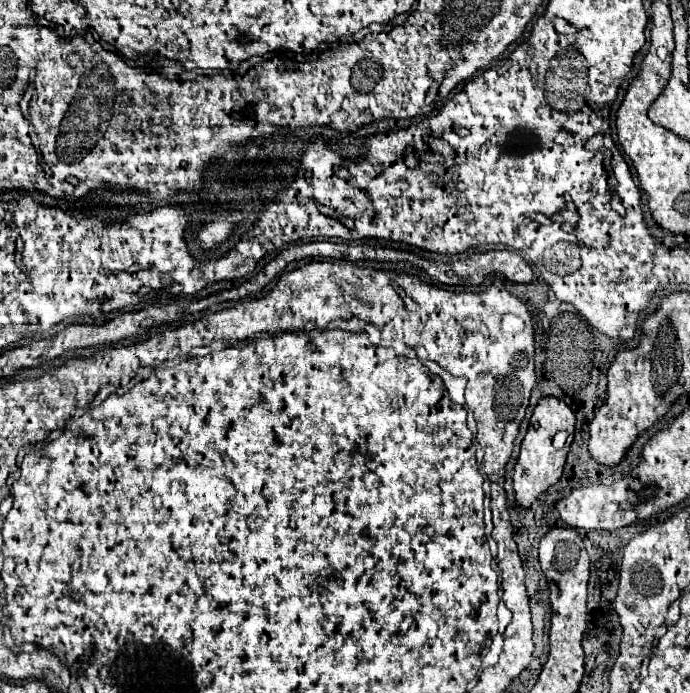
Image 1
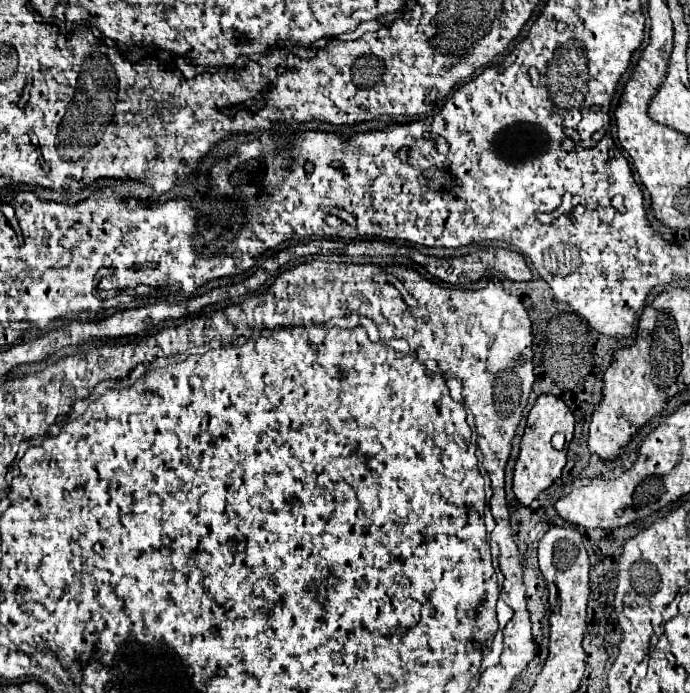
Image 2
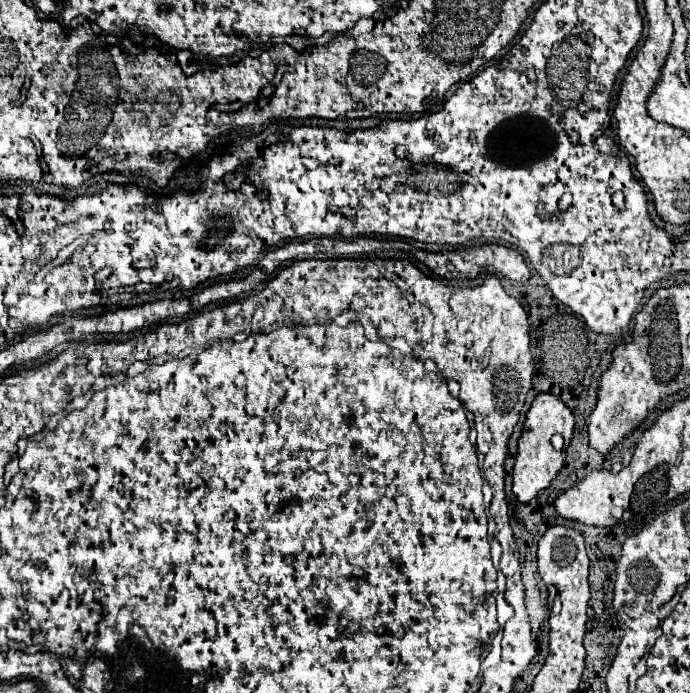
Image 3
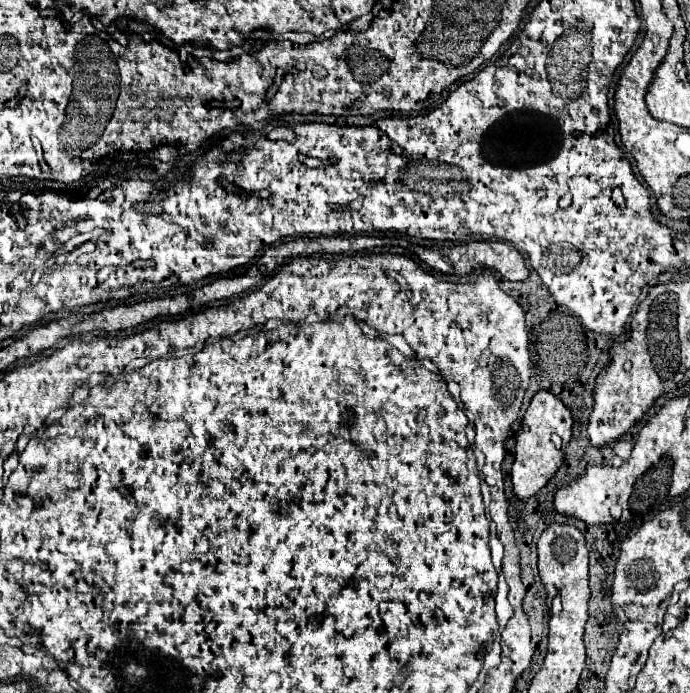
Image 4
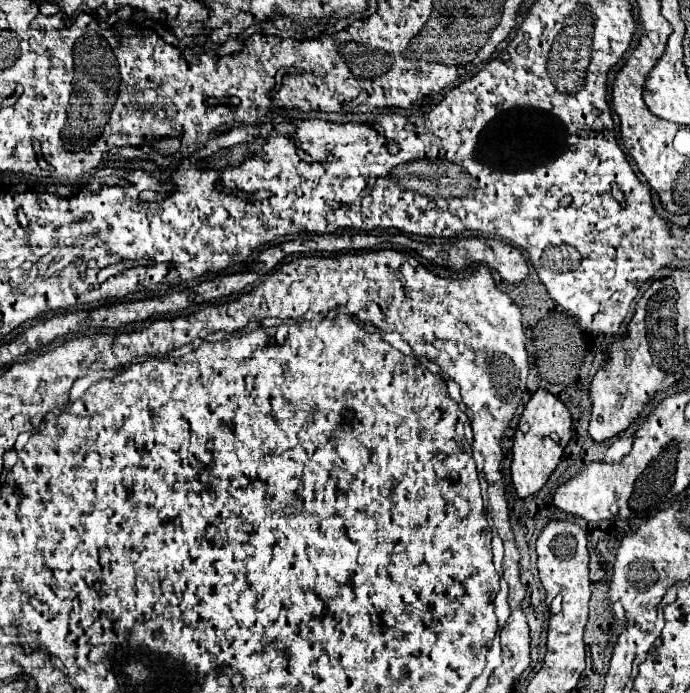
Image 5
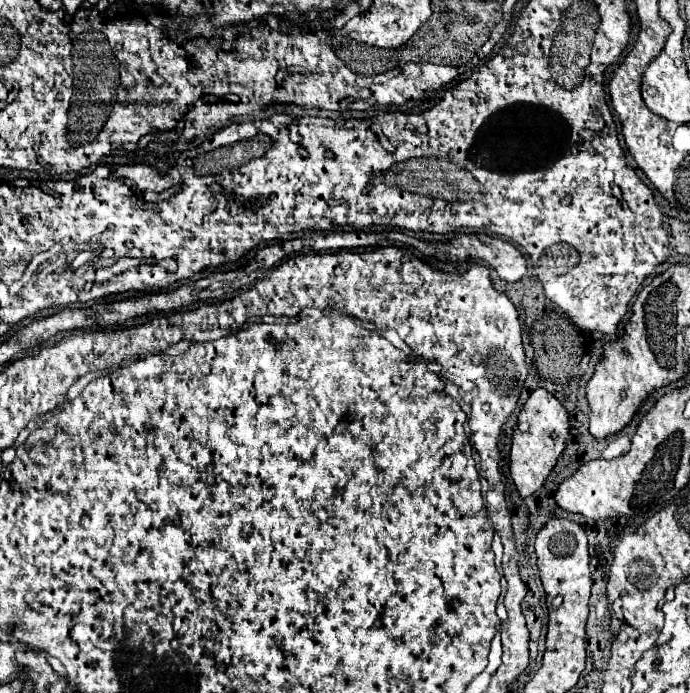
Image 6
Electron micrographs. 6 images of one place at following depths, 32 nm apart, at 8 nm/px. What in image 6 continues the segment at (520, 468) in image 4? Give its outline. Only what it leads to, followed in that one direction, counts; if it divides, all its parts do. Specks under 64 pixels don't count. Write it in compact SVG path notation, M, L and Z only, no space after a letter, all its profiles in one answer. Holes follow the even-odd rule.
M538 388L526 400L522 412L518 414L518 424L512 436L512 454L510 454L510 474L516 484L516 490L522 498L534 494L548 478L556 460L560 458L566 440L570 438L570 420L566 408L544 388Z

